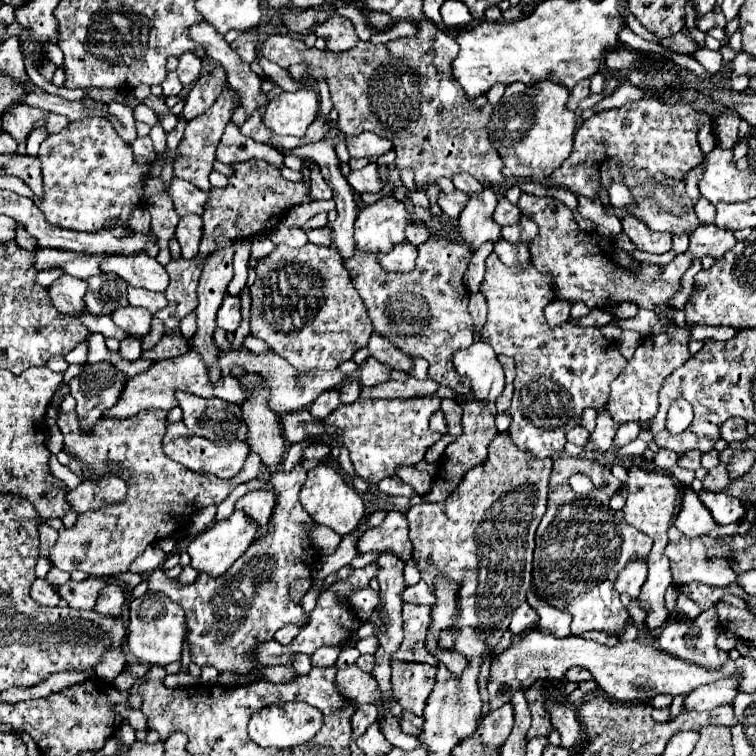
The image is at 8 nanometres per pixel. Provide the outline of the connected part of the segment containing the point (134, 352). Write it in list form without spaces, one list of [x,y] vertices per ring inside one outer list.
[[[126,336],[126,338],[120,340],[120,350],[118,350],[118,354],[120,354],[124,360],[138,360],[138,358],[140,358],[140,352],[142,352],[142,348],[140,348],[140,342],[138,342],[136,338]]]

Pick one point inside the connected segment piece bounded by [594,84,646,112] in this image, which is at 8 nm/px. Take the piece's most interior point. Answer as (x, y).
(626, 93)

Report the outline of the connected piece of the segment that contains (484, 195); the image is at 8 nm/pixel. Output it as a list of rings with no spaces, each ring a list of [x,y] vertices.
[[[486,184],[484,192],[470,196],[468,204],[464,206],[460,218],[458,218],[458,232],[462,240],[468,244],[470,252],[476,252],[484,242],[500,242],[500,226],[492,220],[494,208],[496,208],[496,194]]]

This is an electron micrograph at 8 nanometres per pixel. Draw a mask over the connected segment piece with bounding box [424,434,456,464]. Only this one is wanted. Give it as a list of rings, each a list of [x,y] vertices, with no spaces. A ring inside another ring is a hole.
[[[444,434],[441,439],[426,452],[424,459],[427,462],[438,464],[442,458],[442,454],[444,454],[444,448],[456,440],[454,436],[450,436],[449,434]]]

